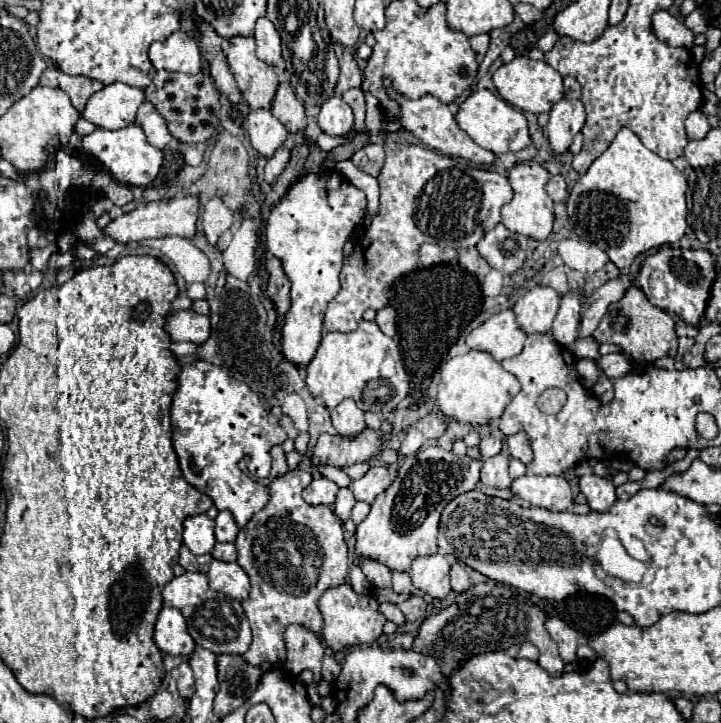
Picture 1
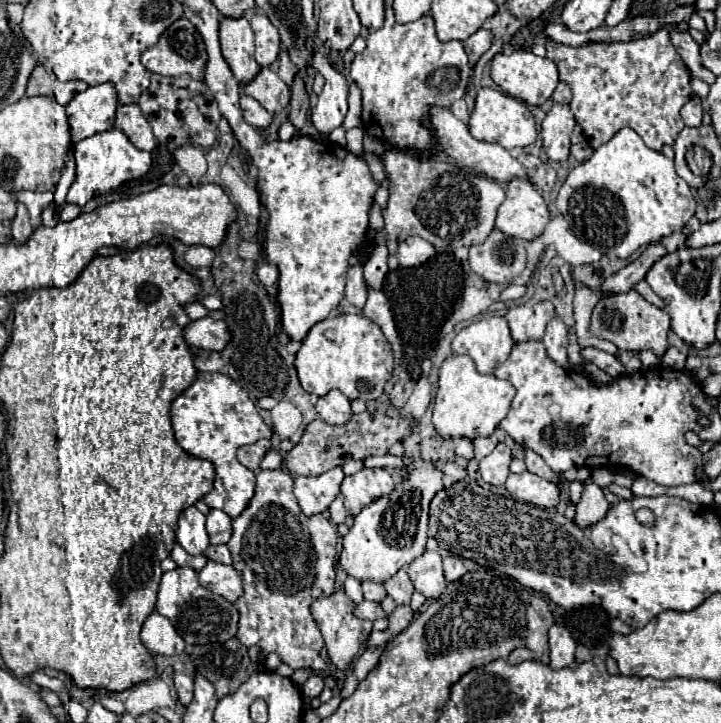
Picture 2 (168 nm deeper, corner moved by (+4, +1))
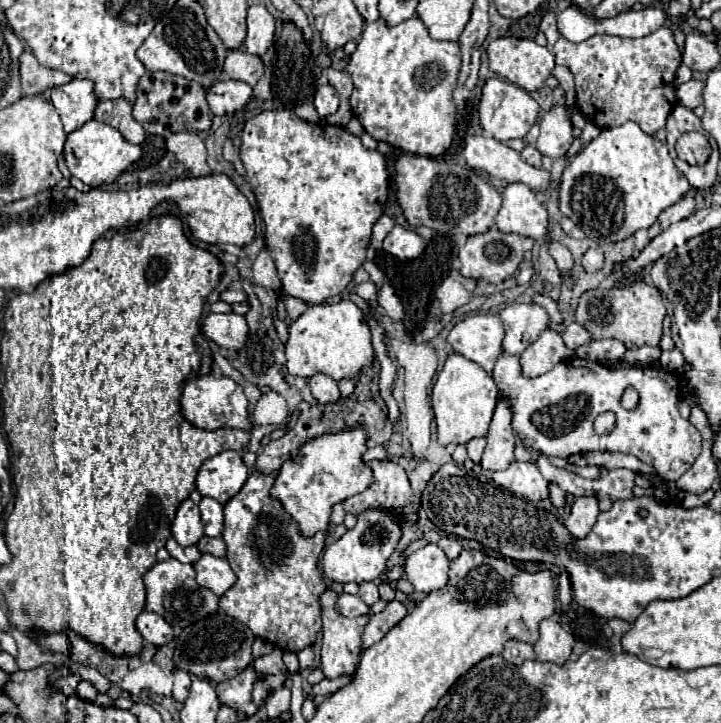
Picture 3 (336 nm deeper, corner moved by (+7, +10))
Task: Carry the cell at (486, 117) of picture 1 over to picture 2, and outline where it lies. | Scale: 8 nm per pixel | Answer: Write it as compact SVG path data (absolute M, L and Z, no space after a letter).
M482 87L478 91L476 105L470 115L470 133L480 141L498 143L508 151L514 147L526 147L526 145L534 143L534 139L538 135L534 115L530 113L530 109L522 101L518 101L502 91L496 91L492 87Z

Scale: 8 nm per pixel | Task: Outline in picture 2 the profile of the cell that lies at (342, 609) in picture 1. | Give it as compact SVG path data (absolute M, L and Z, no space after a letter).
M336 591L330 597L314 601L314 605L312 605L312 615L314 615L314 621L318 623L318 629L324 635L328 657L342 671L350 667L354 657L360 653L362 643L367 640L373 629L372 621L362 621L352 615L352 607L354 607L354 601L350 601L344 591Z

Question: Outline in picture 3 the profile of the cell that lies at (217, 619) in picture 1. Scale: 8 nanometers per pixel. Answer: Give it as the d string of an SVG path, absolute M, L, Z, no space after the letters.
M169 558L165 562L157 562L145 576L147 586L147 604L145 608L163 616L175 630L187 628L195 624L197 620L203 620L211 614L219 612L219 596L215 596L211 590L203 588L195 580L195 570L191 564L183 564L175 558Z

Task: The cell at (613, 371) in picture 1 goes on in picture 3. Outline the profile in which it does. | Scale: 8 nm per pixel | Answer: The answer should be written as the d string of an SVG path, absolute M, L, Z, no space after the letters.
M571 322L571 324L563 330L561 336L563 336L563 342L565 342L569 348L587 346L587 344L593 342L591 336L589 336L589 332L587 332L581 324L577 324L577 322Z

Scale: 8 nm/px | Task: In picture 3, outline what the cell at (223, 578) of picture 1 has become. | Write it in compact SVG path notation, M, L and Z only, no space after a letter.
M203 554L193 564L193 568L197 572L197 582L203 588L209 588L211 592L215 592L217 596L223 596L237 580L237 576L231 570L227 560L225 558L215 558L211 554Z

